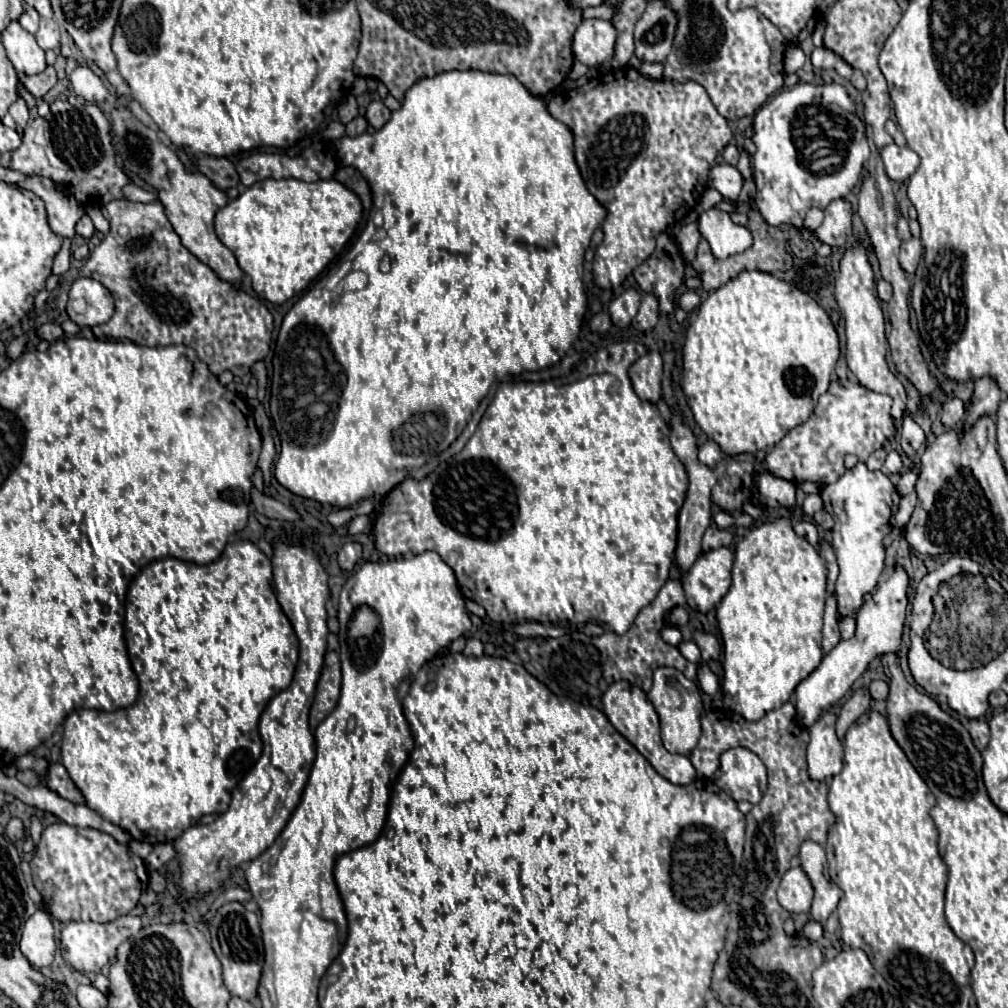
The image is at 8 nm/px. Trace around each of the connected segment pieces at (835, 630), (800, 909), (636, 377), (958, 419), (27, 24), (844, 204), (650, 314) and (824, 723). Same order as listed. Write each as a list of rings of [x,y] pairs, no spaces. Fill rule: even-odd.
[[[835,594],[828,595],[826,598],[822,633],[822,649],[824,654],[827,654],[841,640],[838,626],[837,596]]]
[[[801,867],[789,869],[777,889],[779,903],[791,913],[807,913],[813,899],[813,885]]]
[[[649,351],[631,365],[629,377],[641,401],[657,403],[661,399],[661,375],[663,375],[663,359],[657,351]]]
[[[949,399],[943,403],[943,423],[945,429],[955,429],[963,423],[965,419],[965,409],[961,399]]]
[[[25,7],[23,15],[19,17],[19,23],[21,23],[21,27],[25,31],[29,31],[31,35],[35,35],[37,27],[39,27],[39,15],[37,15],[37,11],[33,7]]]
[[[835,199],[825,209],[825,219],[815,229],[815,235],[831,247],[843,247],[851,235],[851,221],[853,221],[851,203],[845,199]]]
[[[645,295],[643,297],[635,321],[639,323],[639,327],[643,331],[649,331],[657,325],[657,321],[659,321],[659,301],[657,301],[655,295]]]
[[[823,713],[817,723],[809,727],[809,735],[807,773],[813,781],[829,781],[843,767],[843,747],[835,735],[835,715]]]

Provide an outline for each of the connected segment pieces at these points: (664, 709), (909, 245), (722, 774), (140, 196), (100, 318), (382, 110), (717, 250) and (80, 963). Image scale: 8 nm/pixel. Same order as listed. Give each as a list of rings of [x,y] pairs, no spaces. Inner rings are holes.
[[[657,667],[653,673],[653,687],[647,695],[659,713],[661,739],[663,739],[665,749],[669,753],[689,757],[691,751],[695,749],[699,737],[701,737],[699,717],[701,717],[703,703],[701,703],[701,691],[699,691],[697,683],[689,681],[681,671],[673,669],[673,667]]]
[[[911,237],[911,239],[903,241],[901,243],[901,253],[899,253],[899,263],[909,277],[915,275],[919,259],[921,259],[921,241],[917,237]]]
[[[745,747],[727,749],[719,757],[719,771],[713,781],[735,801],[759,803],[767,789],[767,769],[763,761]]]
[[[125,185],[125,187],[123,187],[123,195],[125,195],[129,201],[143,201],[143,203],[147,203],[147,201],[157,201],[157,195],[155,195],[155,193],[149,193],[149,191],[145,191],[145,189],[137,187],[137,185]]]
[[[77,277],[71,283],[69,289],[69,301],[67,301],[67,315],[79,325],[79,327],[93,327],[93,325],[101,325],[107,319],[111,319],[115,307],[113,307],[113,297],[111,293],[95,279],[89,277]],[[75,299],[83,299],[85,301],[85,311],[83,313],[75,313],[71,309],[71,303]]]
[[[371,101],[369,107],[367,107],[365,117],[367,117],[369,125],[379,129],[379,127],[383,127],[383,123],[387,123],[387,119],[391,117],[391,111],[383,105],[383,101]]]
[[[715,207],[699,215],[699,231],[709,241],[717,259],[727,259],[729,255],[743,253],[753,243],[747,227],[733,223],[729,213]]]
[[[125,915],[111,923],[93,923],[93,921],[69,921],[61,931],[61,953],[65,961],[81,973],[99,973],[105,965],[115,959],[115,951],[123,939],[129,939],[141,929],[141,917]]]

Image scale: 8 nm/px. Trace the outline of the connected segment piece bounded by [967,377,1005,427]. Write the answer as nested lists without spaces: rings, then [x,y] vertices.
[[[981,377],[975,381],[975,393],[969,405],[969,415],[967,415],[967,427],[979,419],[979,415],[985,413],[995,413],[1001,399],[1005,397],[1005,393],[999,389],[997,381],[993,377]]]

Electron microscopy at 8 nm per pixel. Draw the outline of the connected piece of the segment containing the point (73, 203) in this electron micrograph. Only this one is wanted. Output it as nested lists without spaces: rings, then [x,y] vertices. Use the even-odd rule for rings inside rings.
[[[27,177],[25,189],[33,191],[37,197],[43,199],[47,209],[47,221],[53,233],[63,239],[75,237],[75,223],[83,217],[85,209],[73,195],[65,195],[51,179],[45,177]]]

